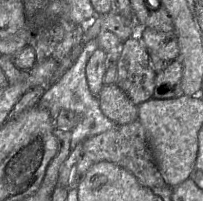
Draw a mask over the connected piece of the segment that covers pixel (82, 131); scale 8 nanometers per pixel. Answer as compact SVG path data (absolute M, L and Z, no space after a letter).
M91 40L85 43L82 46L80 55L73 65L66 70L56 82L49 86L36 104L40 108L47 109L53 120L60 110L71 111L80 118L80 121L71 131L71 149L86 139L106 132L116 126L116 124L102 112L98 97L91 93L86 78L86 65L88 59L97 47L98 44L96 43L96 40Z

